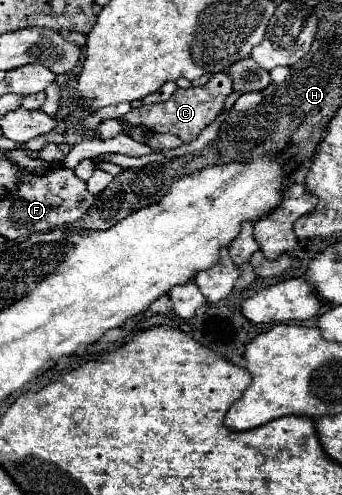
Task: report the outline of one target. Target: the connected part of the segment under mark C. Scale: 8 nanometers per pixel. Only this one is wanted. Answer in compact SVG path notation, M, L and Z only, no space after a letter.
M225 72L211 76L211 80L205 86L191 86L191 88L177 88L175 94L167 102L157 102L157 104L147 104L141 108L131 108L129 114L125 114L121 120L125 122L125 132L131 126L147 126L155 132L171 132L179 136L183 142L195 140L203 128L207 128L223 110L225 98L233 92L231 80Z

